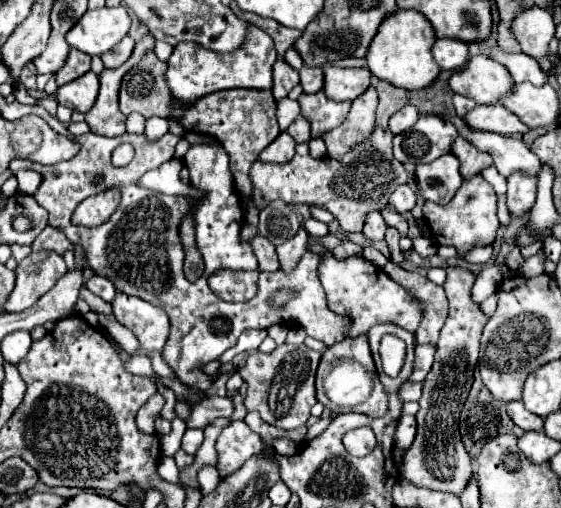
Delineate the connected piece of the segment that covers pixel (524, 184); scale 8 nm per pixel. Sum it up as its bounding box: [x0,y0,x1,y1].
[507,173,537,219]

